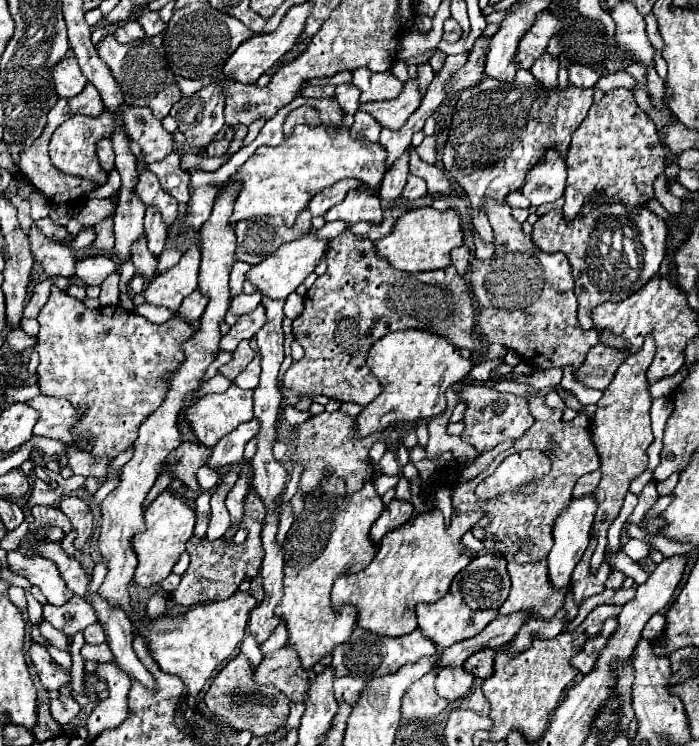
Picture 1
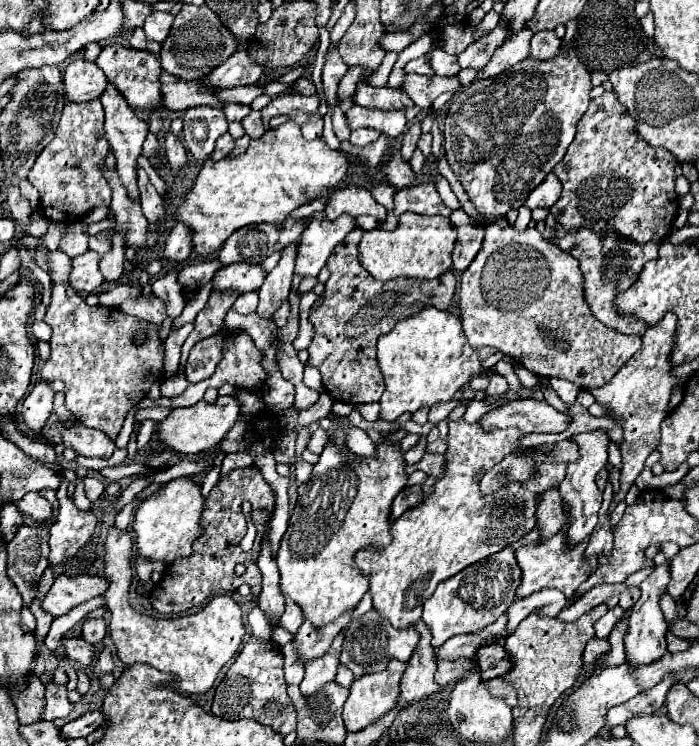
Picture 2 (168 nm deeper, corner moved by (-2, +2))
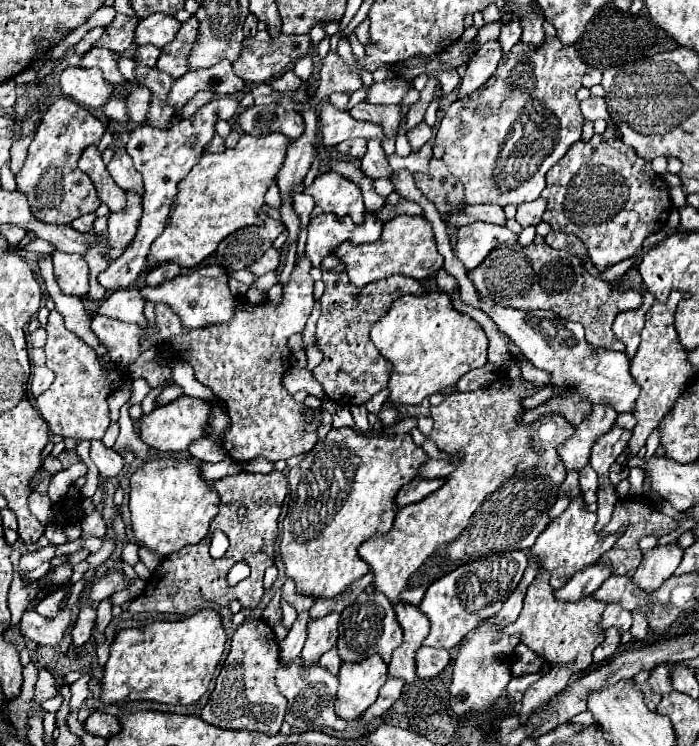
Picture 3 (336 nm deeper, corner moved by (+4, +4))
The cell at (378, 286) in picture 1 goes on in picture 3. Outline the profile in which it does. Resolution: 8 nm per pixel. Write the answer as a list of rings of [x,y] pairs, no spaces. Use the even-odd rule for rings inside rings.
[[[329,255],[321,263],[325,293],[321,297],[323,313],[317,321],[317,347],[323,353],[323,361],[313,369],[313,377],[323,385],[325,395],[337,405],[363,405],[375,393],[387,387],[389,363],[381,357],[379,351],[371,351],[369,331],[371,327],[387,315],[393,301],[405,293],[425,295],[427,287],[413,277],[391,275],[387,279],[369,283],[365,287],[355,287],[345,273],[337,255]]]

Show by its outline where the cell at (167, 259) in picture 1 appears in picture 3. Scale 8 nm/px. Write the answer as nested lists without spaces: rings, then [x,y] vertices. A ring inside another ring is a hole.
[[[303,255],[291,273],[291,281],[283,287],[281,305],[253,305],[249,301],[247,305],[241,305],[239,301],[235,307],[235,317],[229,323],[209,325],[203,329],[183,329],[177,313],[165,303],[155,305],[157,327],[153,329],[143,317],[145,299],[133,289],[113,291],[101,303],[99,315],[117,317],[125,323],[145,325],[145,349],[149,349],[151,345],[171,343],[177,351],[177,357],[191,363],[197,381],[211,387],[211,391],[227,403],[231,427],[223,437],[225,451],[235,461],[251,461],[263,457],[275,463],[279,459],[289,459],[297,453],[311,451],[317,443],[315,431],[321,425],[319,413],[313,421],[305,421],[301,417],[305,405],[295,403],[281,385],[281,377],[289,369],[291,357],[291,351],[287,349],[287,339],[293,333],[303,331],[315,305],[313,279],[309,275],[309,269],[309,259]]]

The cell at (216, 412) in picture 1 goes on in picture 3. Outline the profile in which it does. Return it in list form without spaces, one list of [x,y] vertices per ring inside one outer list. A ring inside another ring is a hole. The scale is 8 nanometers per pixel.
[[[179,397],[163,407],[155,407],[149,415],[141,417],[141,439],[155,451],[163,453],[185,453],[189,445],[205,435],[205,429],[209,427],[209,415],[211,415],[211,405],[203,399],[193,399],[193,397]]]

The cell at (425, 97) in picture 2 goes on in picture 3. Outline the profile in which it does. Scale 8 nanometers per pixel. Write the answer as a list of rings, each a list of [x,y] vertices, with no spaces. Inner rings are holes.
[[[387,79],[383,83],[373,83],[369,93],[367,93],[367,101],[369,103],[377,103],[377,105],[401,105],[403,97],[407,95],[407,91],[411,89],[411,85],[405,79]]]

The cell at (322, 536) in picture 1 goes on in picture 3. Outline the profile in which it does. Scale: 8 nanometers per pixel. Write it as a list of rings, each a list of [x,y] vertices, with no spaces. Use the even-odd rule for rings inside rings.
[[[351,427],[331,429],[323,441],[319,441],[309,457],[289,471],[289,511],[283,519],[283,535],[279,543],[279,555],[285,565],[285,575],[295,581],[297,593],[313,599],[333,599],[347,591],[353,581],[367,573],[365,561],[357,555],[357,547],[371,535],[385,535],[393,527],[397,513],[395,495],[417,475],[417,467],[427,461],[427,455],[417,447],[409,433],[395,437],[363,435]]]

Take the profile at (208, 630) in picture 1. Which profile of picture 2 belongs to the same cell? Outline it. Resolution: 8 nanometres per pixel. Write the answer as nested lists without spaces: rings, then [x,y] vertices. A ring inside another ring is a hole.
[[[111,527],[105,543],[105,575],[109,579],[109,589],[105,593],[107,609],[111,611],[109,633],[117,647],[117,655],[125,667],[135,663],[147,663],[159,671],[173,673],[171,687],[183,695],[201,695],[207,693],[221,667],[235,655],[237,647],[243,641],[245,627],[241,621],[241,607],[229,597],[213,597],[205,609],[195,615],[177,617],[177,619],[153,619],[141,615],[129,607],[127,591],[133,577],[133,537],[131,531],[117,531]]]

